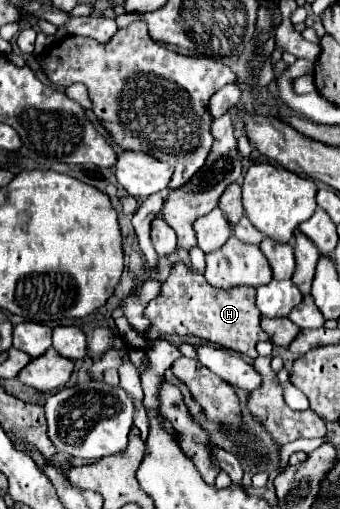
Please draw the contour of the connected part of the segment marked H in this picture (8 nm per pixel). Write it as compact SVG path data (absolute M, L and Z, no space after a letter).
M176 263L172 267L170 277L162 285L162 291L156 299L148 303L148 319L152 327L148 329L148 337L164 337L164 335L194 335L204 341L212 341L226 349L238 351L252 359L258 357L256 343L266 341L268 337L260 329L260 311L256 309L256 289L254 287L232 287L232 289L216 289L206 283L202 273L190 271L184 263Z

